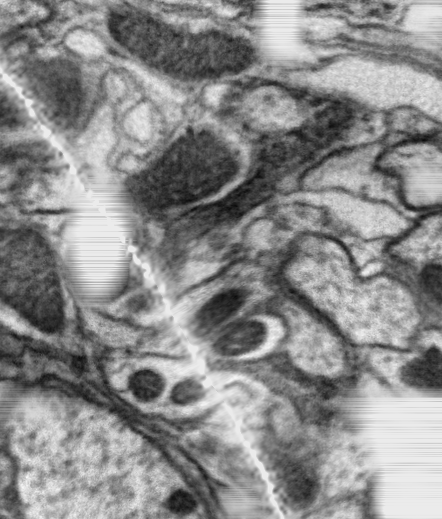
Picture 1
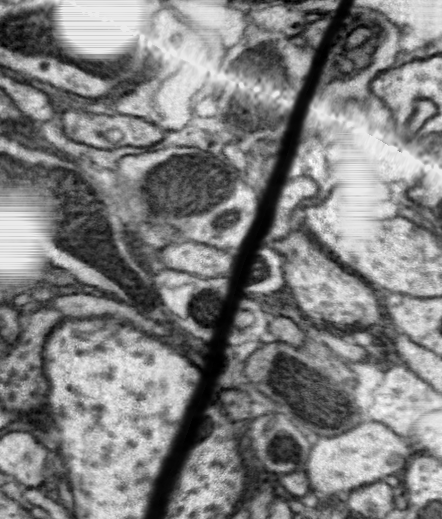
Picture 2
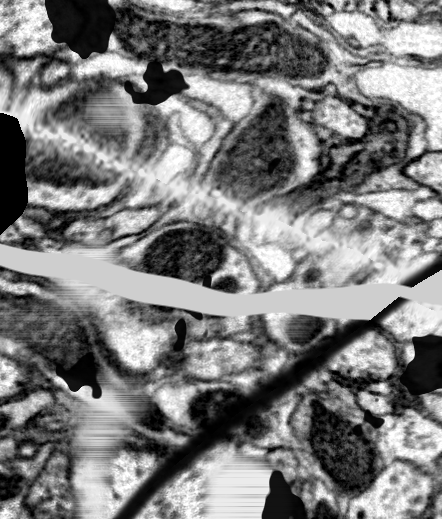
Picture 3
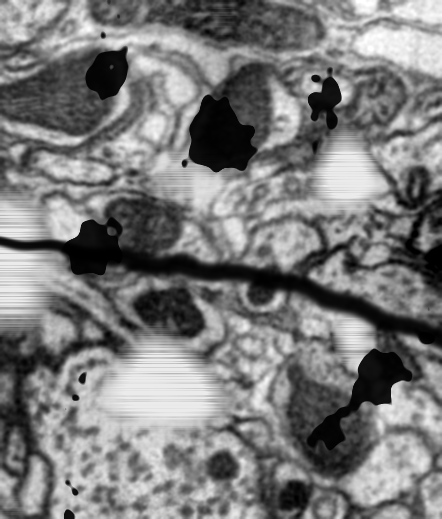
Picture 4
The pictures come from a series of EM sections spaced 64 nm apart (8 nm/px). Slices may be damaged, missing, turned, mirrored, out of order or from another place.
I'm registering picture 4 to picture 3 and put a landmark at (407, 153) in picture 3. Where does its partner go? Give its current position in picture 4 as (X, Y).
(378, 130)

